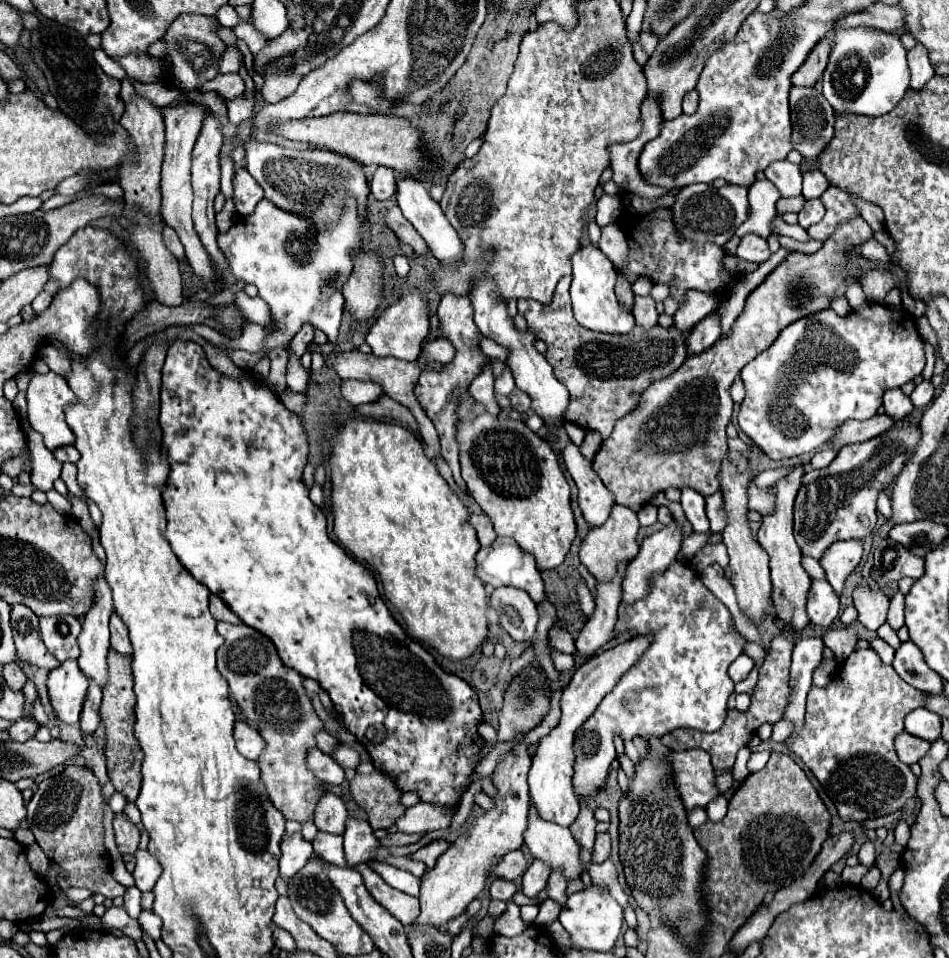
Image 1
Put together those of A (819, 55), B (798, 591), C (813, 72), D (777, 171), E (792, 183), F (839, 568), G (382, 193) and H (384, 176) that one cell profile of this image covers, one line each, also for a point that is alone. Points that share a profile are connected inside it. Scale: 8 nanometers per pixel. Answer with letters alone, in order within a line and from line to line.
A C
B
D E
F
G H

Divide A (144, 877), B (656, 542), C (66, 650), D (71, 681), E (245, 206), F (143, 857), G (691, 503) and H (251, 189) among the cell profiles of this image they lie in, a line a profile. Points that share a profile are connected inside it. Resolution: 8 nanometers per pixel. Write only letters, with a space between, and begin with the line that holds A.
A F
B
C
D
E H
G

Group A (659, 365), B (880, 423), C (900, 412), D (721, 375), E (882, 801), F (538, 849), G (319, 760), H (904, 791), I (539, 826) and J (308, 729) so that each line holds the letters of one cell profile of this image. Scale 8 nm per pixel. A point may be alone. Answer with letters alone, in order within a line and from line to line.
A
B
C
D
E H
F I
G
J

